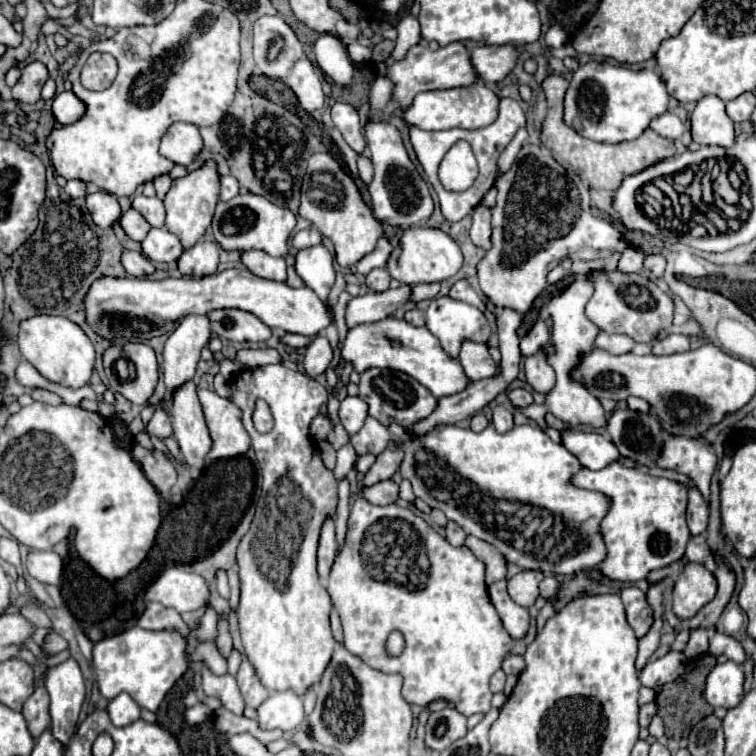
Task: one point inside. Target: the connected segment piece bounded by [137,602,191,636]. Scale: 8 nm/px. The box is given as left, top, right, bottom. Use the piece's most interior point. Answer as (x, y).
(155, 617)

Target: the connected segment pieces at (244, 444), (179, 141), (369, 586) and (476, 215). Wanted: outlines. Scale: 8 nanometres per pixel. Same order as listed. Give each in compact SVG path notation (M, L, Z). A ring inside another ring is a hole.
M199 390L197 396L203 406L207 428L213 440L207 458L221 460L245 454L251 446L251 440L241 424L241 410L233 402L217 396L211 390Z
M175 122L169 126L161 140L161 156L169 158L175 164L189 164L195 154L201 150L203 140L199 136L199 128L189 122Z
M357 498L353 508L351 508L351 516L349 516L349 530L347 530L347 538L345 538L345 548L337 554L335 558L335 564L331 568L331 576L329 576L329 582L327 582L327 592L331 594L331 600L333 600L333 606L337 608L339 616L341 616L341 624L343 624L343 644L345 648L355 654L357 658L361 658L365 664L369 664L371 668L375 670L381 670L381 672L399 672L405 680L405 700L409 704L419 704L419 706L427 706L429 702L437 700L437 698L445 698L449 702L453 702L455 706L459 706L459 712L465 714L465 716L471 716L471 714L477 714L477 712L483 712L487 714L487 710L491 710L491 698L493 698L493 692L489 688L489 678L499 670L503 658L509 654L509 650L513 648L513 638L507 634L507 630L503 628L501 624L501 618L497 614L497 610L493 608L491 600L489 600L489 594L487 594L487 586L485 586L485 564L481 560L477 560L473 556L473 552L467 548L467 546L451 546L445 538L441 538L423 518L419 518L417 514L413 514L409 508L401 508L397 504L391 504L391 506L377 506L377 504L371 504L367 502L365 498ZM371 572L393 572L393 580L377 580L371 576ZM393 630L399 630L405 638L405 648L399 656L391 656L387 654L387 636L393 632Z
M479 204L473 210L473 226L469 230L471 240L475 246L489 250L491 248L491 210L483 204Z

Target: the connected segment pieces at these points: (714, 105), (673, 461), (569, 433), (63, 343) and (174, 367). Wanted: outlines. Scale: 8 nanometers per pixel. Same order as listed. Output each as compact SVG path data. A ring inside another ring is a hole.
M705 96L691 114L691 132L697 144L729 148L735 142L733 122L725 112L725 102L717 96Z
M675 436L671 442L667 442L663 458L659 458L659 466L687 474L703 498L709 500L709 482L717 466L717 456L711 446L699 444L687 436Z
M565 428L561 430L561 438L563 446L567 446L567 450L589 470L601 470L619 460L619 450L615 450L615 444L603 434Z
M39 314L27 320L21 320L17 344L19 344L23 358L31 362L47 380L61 384L61 386L69 386L69 388L79 388L89 382L93 360L95 360L95 350L87 334L81 330L81 326L71 322L69 318Z
M189 314L185 316L169 340L165 342L163 358L165 358L165 386L167 394L181 386L183 382L191 380L199 362L199 352L207 346L211 338L211 322L209 316Z

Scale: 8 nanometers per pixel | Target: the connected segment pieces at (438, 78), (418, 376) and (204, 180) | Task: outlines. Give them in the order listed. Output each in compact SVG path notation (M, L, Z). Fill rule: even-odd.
M453 42L449 46L443 46L439 50L431 50L427 46L415 44L411 46L411 50L407 52L405 60L401 62L391 62L389 64L389 78L395 82L395 90L393 96L397 100L397 104L407 110L413 102L413 98L419 92L425 90L441 90L441 88L459 88L459 86L471 86L475 82L479 82L479 76L473 68L471 62L471 54L469 50L461 44L461 42Z
M385 318L373 324L359 324L349 328L347 338L341 348L341 356L345 362L353 362L353 368L361 374L367 368L393 368L413 376L425 388L431 390L433 396L453 396L463 392L469 386L469 378L459 362L459 358L451 358L439 344L439 340L427 330L411 326L405 320Z
M207 160L203 166L199 166L197 170L191 170L187 176L173 180L171 190L165 196L165 210L167 210L165 228L179 236L185 250L195 246L195 242L209 228L215 212L215 204L219 200L219 190L221 190L221 174L217 170L215 160Z

